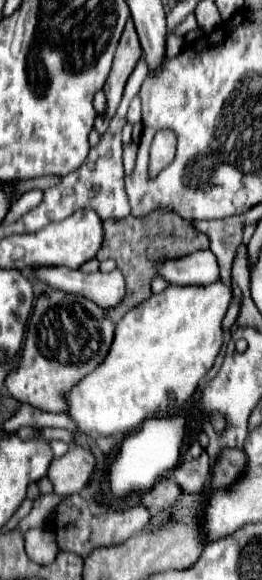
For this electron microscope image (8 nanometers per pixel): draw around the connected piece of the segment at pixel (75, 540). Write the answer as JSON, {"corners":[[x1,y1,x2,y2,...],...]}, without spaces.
{"corners":[[72,493,64,497,48,517,48,527,54,531,60,551,72,551,78,553,80,557,88,557,98,547,120,545,134,533,148,527,148,523,150,523,150,511,142,505,124,511,114,511,108,509,106,505,100,505,96,499,82,497,80,493]]}

